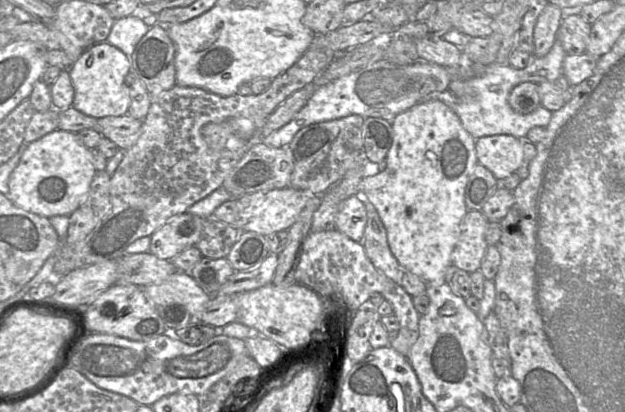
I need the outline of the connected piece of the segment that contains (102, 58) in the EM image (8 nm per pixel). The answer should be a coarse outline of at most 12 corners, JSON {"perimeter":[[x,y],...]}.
{"perimeter":[[107,41],[69,68],[72,107],[127,114],[130,57]]}

